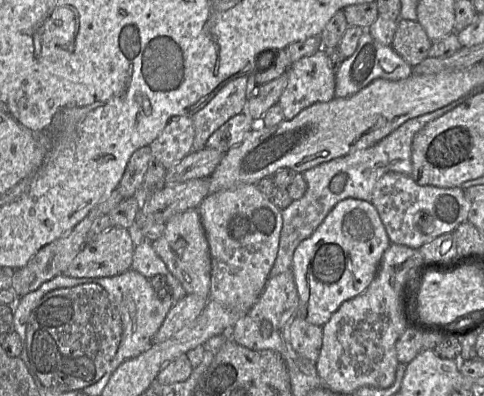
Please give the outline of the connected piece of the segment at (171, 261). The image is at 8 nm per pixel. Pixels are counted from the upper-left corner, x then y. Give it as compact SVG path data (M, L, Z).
M198 209L187 210L171 217L165 223L165 231L161 238L150 243L155 246L156 253L165 262L169 272L180 281L187 294L209 298L211 257Z

